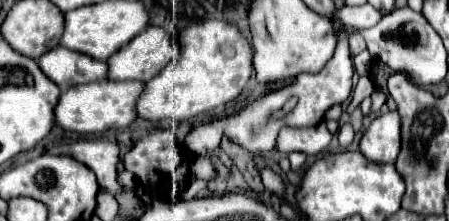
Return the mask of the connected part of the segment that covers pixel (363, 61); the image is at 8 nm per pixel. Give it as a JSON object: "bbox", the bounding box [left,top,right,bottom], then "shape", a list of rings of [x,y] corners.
{"bbox":[353,51,371,75],"shape":[[[361,51],[359,55],[353,57],[353,65],[355,65],[355,71],[357,71],[359,75],[367,75],[367,73],[369,73],[369,63],[371,63],[369,51]]]}

